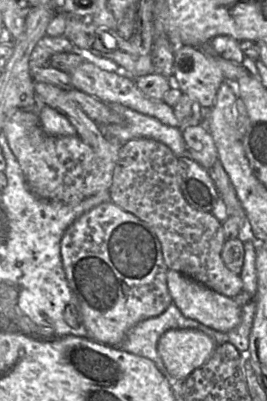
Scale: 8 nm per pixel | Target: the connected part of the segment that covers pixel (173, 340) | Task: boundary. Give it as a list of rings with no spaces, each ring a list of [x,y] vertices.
[[[170,329],[158,342],[158,353],[174,377],[185,380],[210,358],[218,345],[196,329]]]

